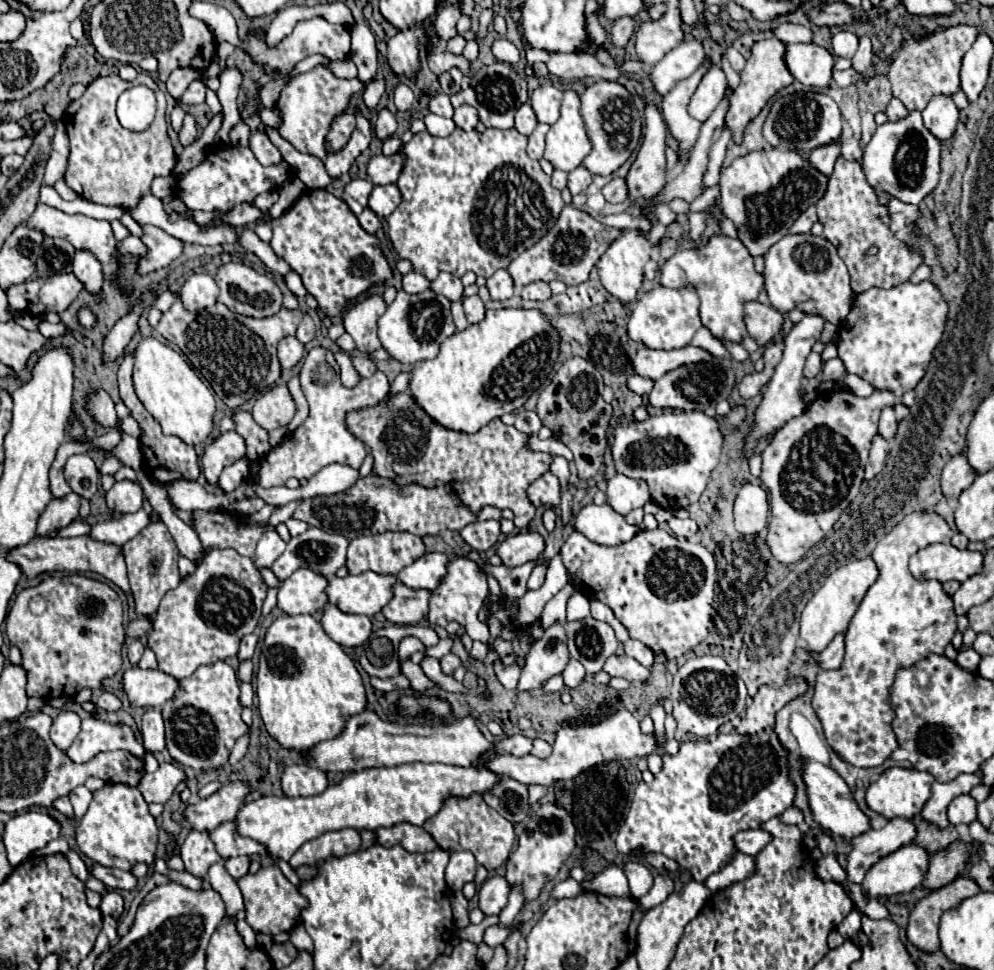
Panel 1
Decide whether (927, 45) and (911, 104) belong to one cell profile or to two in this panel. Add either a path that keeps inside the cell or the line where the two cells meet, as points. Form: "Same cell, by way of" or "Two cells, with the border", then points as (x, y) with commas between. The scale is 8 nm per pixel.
Same cell, by way of (922, 65), (909, 102)

